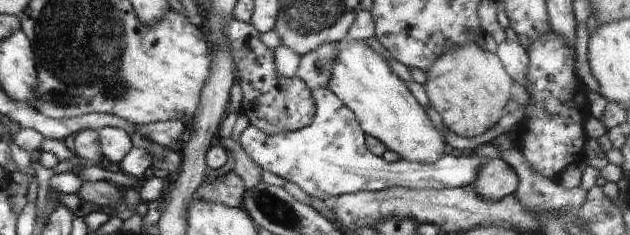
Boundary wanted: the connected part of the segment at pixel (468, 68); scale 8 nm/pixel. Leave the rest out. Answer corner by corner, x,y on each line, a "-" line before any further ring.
474,42
452,47
438,55
430,69
426,69
426,75
422,87
429,105
439,113
448,130
464,138
482,135
496,125
503,117
504,107
512,99
513,80
503,69
500,59

